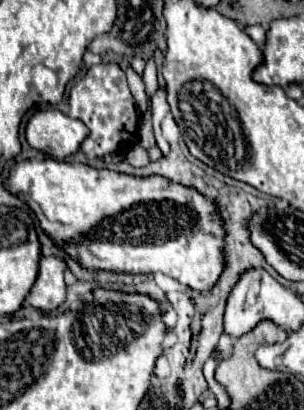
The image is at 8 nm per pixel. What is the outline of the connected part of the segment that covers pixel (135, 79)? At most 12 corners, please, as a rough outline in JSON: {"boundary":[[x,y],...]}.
{"boundary":[[126,69],[128,85],[140,113],[148,109],[148,95],[140,75]]}

